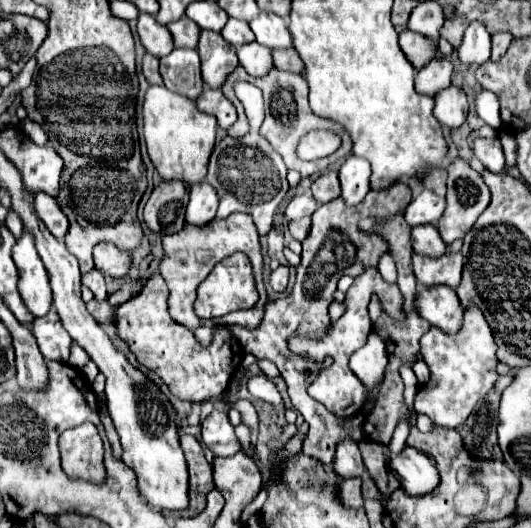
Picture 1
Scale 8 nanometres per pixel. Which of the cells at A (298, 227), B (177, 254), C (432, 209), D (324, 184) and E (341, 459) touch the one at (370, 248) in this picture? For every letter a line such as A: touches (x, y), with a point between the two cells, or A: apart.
A: touches (309, 230)
B: touches (247, 326)
C: touches (408, 205)
D: touches (329, 200)
E: touches (336, 447)

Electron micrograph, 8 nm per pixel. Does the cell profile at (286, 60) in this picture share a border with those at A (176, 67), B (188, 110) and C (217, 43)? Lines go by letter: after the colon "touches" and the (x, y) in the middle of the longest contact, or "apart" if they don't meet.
A: apart
B: apart
C: apart

